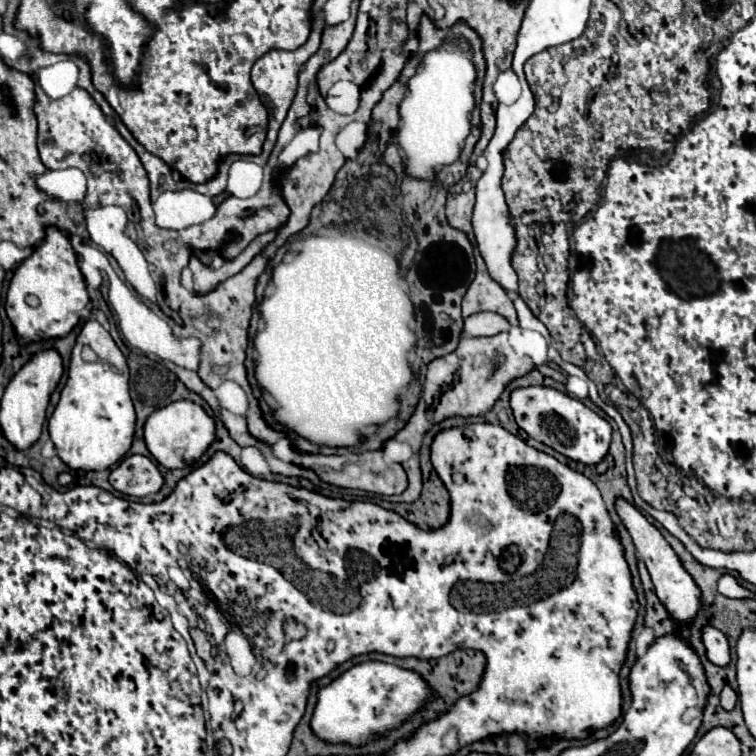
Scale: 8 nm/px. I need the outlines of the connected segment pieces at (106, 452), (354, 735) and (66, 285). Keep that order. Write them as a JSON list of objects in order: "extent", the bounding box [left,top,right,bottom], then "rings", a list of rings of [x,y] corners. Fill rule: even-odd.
[{"extent":[47,320,137,470],"rings":[[[87,320],[83,324],[83,330],[81,330],[77,344],[73,348],[73,354],[71,354],[69,378],[67,378],[67,384],[61,392],[61,400],[59,400],[53,416],[49,418],[49,426],[47,426],[49,436],[57,448],[57,454],[73,470],[107,470],[129,452],[133,436],[135,436],[135,422],[137,422],[137,416],[135,416],[135,406],[129,396],[127,360],[121,354],[121,350],[117,348],[117,344],[113,342],[111,334],[99,322]],[[85,346],[89,346],[97,354],[95,362],[83,360],[81,352]]]},{"extent":[311,662,431,744],"rings":[[[363,662],[319,690],[311,728],[325,742],[365,744],[373,736],[397,728],[419,710],[419,704],[423,704],[427,696],[431,696],[431,692],[427,692],[427,684],[423,684],[415,672],[385,662]]]},{"extent":[5,228,89,346],"rings":[[[47,228],[43,244],[39,244],[37,250],[21,262],[9,284],[5,312],[13,324],[17,342],[23,346],[67,336],[77,326],[79,314],[87,304],[89,294],[85,278],[79,270],[77,254],[69,238],[57,228]]]}]

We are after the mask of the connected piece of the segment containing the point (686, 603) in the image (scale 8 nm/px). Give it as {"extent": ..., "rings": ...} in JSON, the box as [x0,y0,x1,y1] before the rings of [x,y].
{"extent":[615,496,699,624],"rings":[[[619,496],[615,500],[615,510],[617,510],[619,518],[623,520],[625,528],[629,530],[635,550],[639,552],[639,556],[643,558],[643,562],[651,574],[651,580],[655,584],[655,592],[657,592],[659,600],[665,604],[665,608],[671,612],[671,616],[675,616],[675,620],[683,620],[685,624],[687,624],[687,620],[693,620],[695,612],[699,610],[699,588],[691,580],[691,576],[685,572],[685,568],[681,566],[673,548],[667,544],[667,540],[661,536],[661,532],[651,522],[647,522],[647,518],[635,506],[631,506],[625,498]]]}

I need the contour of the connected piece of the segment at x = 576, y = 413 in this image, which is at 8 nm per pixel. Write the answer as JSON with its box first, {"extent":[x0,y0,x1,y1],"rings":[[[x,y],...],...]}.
{"extent":[509,386,611,464],"rings":[[[527,386],[517,388],[509,396],[511,410],[519,428],[523,428],[531,438],[551,446],[559,454],[583,462],[597,464],[609,450],[611,426],[599,414],[589,410],[581,400],[575,400],[549,386]]]}

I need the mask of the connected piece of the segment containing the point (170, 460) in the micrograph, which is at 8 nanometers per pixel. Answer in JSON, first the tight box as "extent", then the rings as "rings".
{"extent":[145,400,215,468],"rings":[[[177,400],[159,412],[153,412],[145,422],[145,444],[153,458],[165,468],[185,468],[201,460],[207,448],[215,442],[215,420],[195,402]]]}

